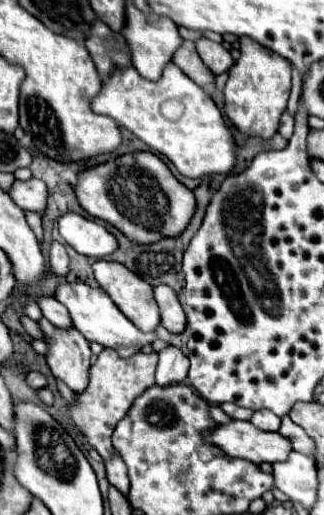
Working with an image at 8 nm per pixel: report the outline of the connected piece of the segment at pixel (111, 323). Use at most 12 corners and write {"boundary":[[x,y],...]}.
{"boundary":[[61,283],[57,301],[87,341],[131,357],[155,341],[103,289]]}

